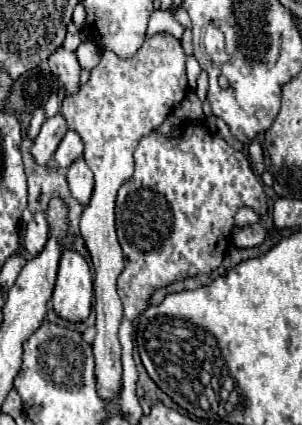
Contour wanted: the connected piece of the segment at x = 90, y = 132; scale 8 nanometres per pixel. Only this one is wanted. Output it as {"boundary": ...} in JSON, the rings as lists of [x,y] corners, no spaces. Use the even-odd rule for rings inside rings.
{"boundary":[[[172,35],[146,37],[144,45],[130,59],[120,59],[104,51],[100,63],[90,71],[90,79],[80,91],[62,101],[62,115],[68,129],[78,131],[84,141],[84,161],[94,173],[94,193],[84,207],[80,233],[94,265],[94,299],[96,299],[96,339],[92,343],[96,365],[96,391],[102,401],[114,401],[122,389],[122,363],[118,325],[122,321],[122,303],[116,293],[116,279],[124,269],[124,255],[114,229],[114,201],[118,189],[132,177],[132,153],[138,141],[154,131],[166,115],[186,97],[188,83],[184,73],[186,55]]]}

